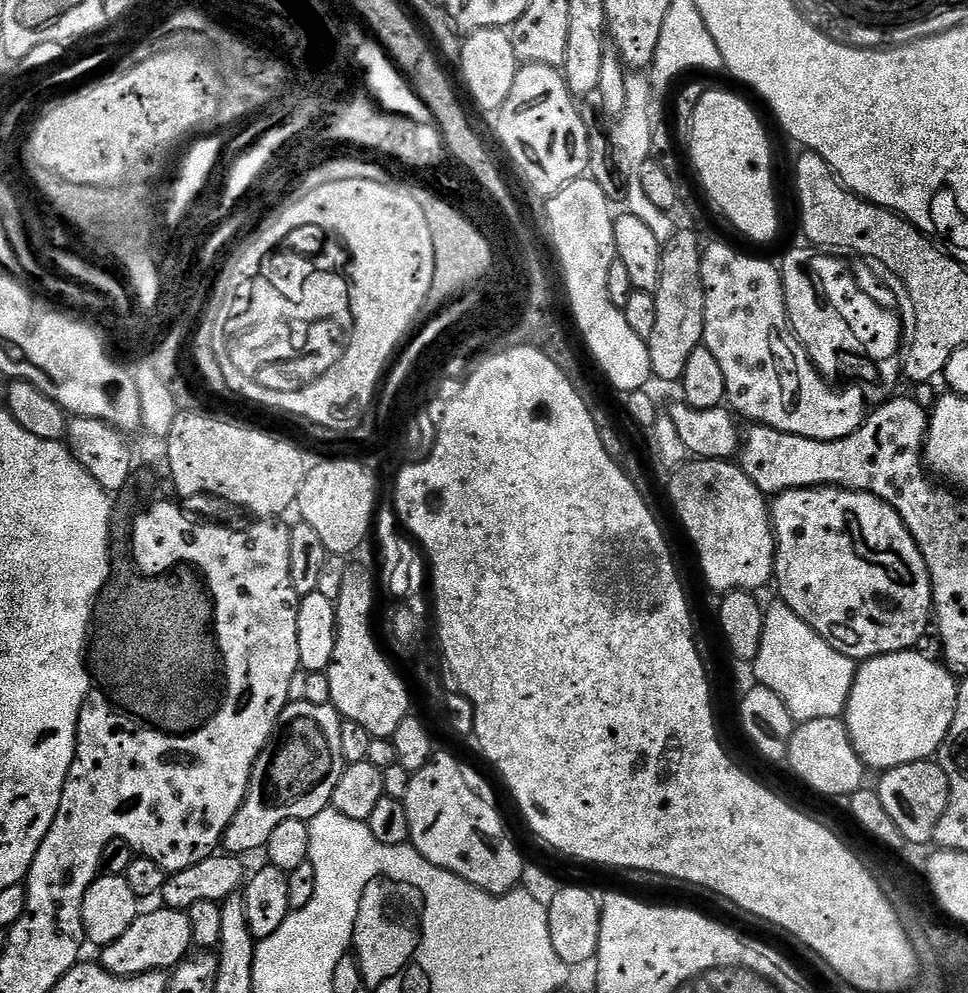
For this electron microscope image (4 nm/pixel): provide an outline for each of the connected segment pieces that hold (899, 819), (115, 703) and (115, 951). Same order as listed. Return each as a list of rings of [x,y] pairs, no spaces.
[[[935,759],[919,760],[887,769],[881,776],[884,777],[880,780],[878,791],[882,806],[886,806],[886,814],[890,814],[894,826],[898,826],[907,843],[913,846],[931,841],[942,814],[946,814],[950,798],[950,782],[940,763]]]
[[[113,527],[110,532],[110,575],[104,584],[104,589],[96,597],[96,603],[92,609],[92,627],[90,629],[90,647],[86,652],[86,663],[90,669],[91,679],[94,681],[95,691],[106,702],[110,702],[112,711],[128,717],[129,720],[143,724],[144,727],[154,730],[154,734],[166,734],[167,736],[180,736],[180,730],[186,730],[186,736],[190,736],[190,728],[200,728],[210,714],[215,714],[214,706],[220,706],[218,698],[224,698],[226,690],[218,690],[218,678],[222,675],[222,661],[220,658],[220,646],[216,642],[214,631],[214,605],[207,587],[202,583],[201,577],[192,570],[176,570],[173,576],[160,576],[161,574],[141,574],[134,567],[130,559],[130,532],[127,527]]]
[[[157,907],[157,912],[137,915],[136,920],[118,938],[118,942],[107,944],[99,953],[99,963],[115,976],[142,976],[147,972],[164,972],[175,969],[193,951],[190,934],[190,918],[187,911],[179,912],[173,908]]]

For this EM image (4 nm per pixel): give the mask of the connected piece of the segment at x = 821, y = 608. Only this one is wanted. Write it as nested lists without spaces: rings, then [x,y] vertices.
[[[799,488],[798,490],[790,490],[789,492],[781,492],[779,496],[771,501],[770,511],[772,513],[772,530],[776,533],[776,566],[774,569],[774,588],[777,588],[779,599],[784,601],[786,606],[790,606],[790,610],[794,610],[794,614],[798,614],[798,618],[802,618],[802,622],[806,622],[811,628],[820,635],[826,642],[830,642],[830,646],[834,646],[834,650],[838,650],[838,654],[846,654],[846,658],[857,662],[865,660],[873,660],[875,656],[885,656],[891,652],[907,652],[915,649],[916,644],[924,636],[924,631],[929,631],[930,621],[934,616],[932,607],[932,583],[930,582],[930,574],[926,562],[922,558],[922,550],[918,550],[918,542],[914,542],[914,538],[910,534],[910,530],[906,530],[906,522],[902,522],[902,518],[891,508],[886,502],[882,502],[874,494],[866,494],[865,492],[851,492],[845,488]]]

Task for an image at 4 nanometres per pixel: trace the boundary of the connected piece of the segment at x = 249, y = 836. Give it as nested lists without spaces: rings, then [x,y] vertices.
[[[305,700],[289,703],[282,710],[268,745],[261,750],[248,793],[222,841],[225,853],[241,858],[267,845],[281,822],[312,820],[332,803],[334,786],[342,778],[346,761],[342,748],[342,717],[331,704],[314,706]]]

